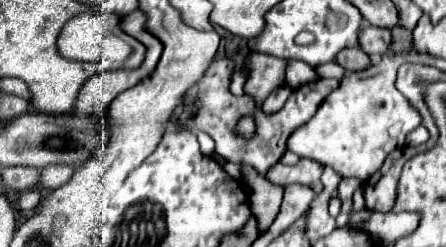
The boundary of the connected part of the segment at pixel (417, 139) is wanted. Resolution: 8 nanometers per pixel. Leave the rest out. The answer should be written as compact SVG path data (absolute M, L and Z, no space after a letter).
M420 125L420 127L416 127L410 135L408 135L408 141L406 141L406 145L412 145L412 147L416 147L416 145L422 145L424 141L428 139L428 131Z

